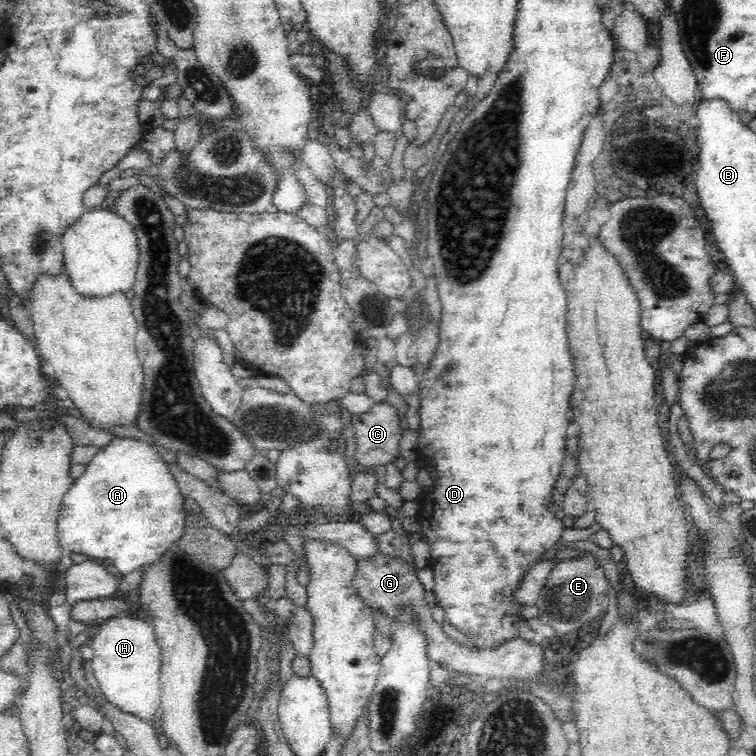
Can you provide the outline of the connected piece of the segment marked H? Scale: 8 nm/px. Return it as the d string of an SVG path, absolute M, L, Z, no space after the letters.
M130 616L113 617L87 643L94 651L92 672L105 698L132 717L151 721L161 703L161 650L152 622Z

